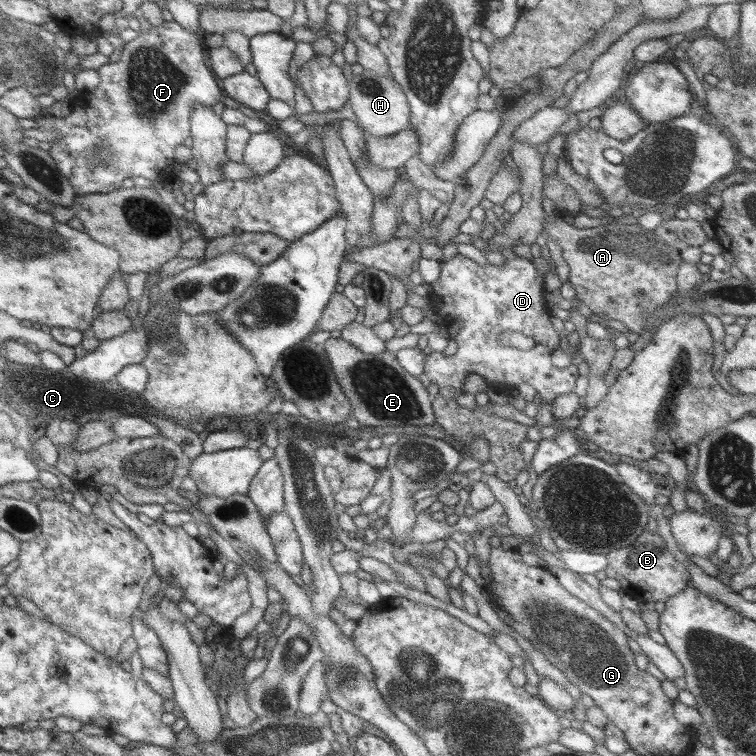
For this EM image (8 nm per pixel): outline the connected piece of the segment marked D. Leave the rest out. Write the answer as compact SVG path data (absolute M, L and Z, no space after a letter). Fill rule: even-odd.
M457 253L457 256L448 262L442 261L439 279L431 284L430 306L432 310L439 312L444 319L443 324L460 323L461 327L457 334L450 339L456 340L458 349L450 356L442 352L431 352L424 357L424 374L428 376L431 383L436 383L438 390L441 388L452 388L452 390L463 391L464 382L470 374L482 376L489 386L495 386L506 393L520 387L522 383L534 388L534 391L546 403L548 409L554 399L562 394L568 394L575 388L576 379L579 377L578 367L570 363L568 366L559 367L552 361L552 353L555 348L563 344L560 333L552 325L552 314L544 299L544 277L548 267L545 263L516 257L506 259L500 265L478 265L472 259ZM503 332L519 332L524 336L534 339L536 346L528 350L518 350L514 347L506 348L499 343L499 336Z

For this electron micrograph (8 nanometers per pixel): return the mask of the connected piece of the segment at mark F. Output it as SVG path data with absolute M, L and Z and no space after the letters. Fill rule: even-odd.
M164 21L157 27L150 27L147 31L140 32L134 40L127 42L121 50L122 56L120 56L118 62L104 64L104 66L98 68L97 72L100 77L100 83L93 92L90 91L88 98L80 98L78 96L78 100L73 101L72 111L68 116L56 118L55 116L43 113L43 115L36 118L38 125L35 128L42 128L42 130L52 128L52 130L58 130L62 134L62 139L58 139L54 143L50 142L51 147L48 152L54 159L59 172L68 179L68 182L74 188L76 195L106 194L119 190L121 188L121 182L125 178L132 178L132 176L142 176L142 178L148 178L151 182L156 180L164 185L174 182L177 177L174 174L173 168L178 163L178 157L174 155L174 149L180 146L180 144L183 144L185 138L189 137L192 111L198 107L212 107L217 102L220 102L224 96L219 79L212 72L212 69L204 64L203 47L200 44L202 38L203 35L186 30L176 21ZM94 148L100 150L100 155L94 153Z

